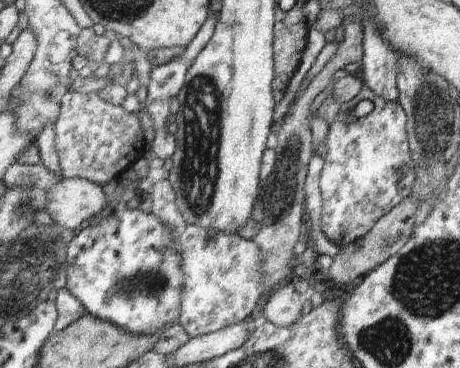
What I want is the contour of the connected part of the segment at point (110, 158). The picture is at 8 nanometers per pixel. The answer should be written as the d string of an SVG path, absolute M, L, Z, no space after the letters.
M69 89L60 100L59 114L53 126L61 175L66 179L82 178L96 185L104 186L112 179L121 178L124 171L132 167L144 153L144 129L140 125L139 112L127 112L122 106L107 102L96 92L81 94Z

